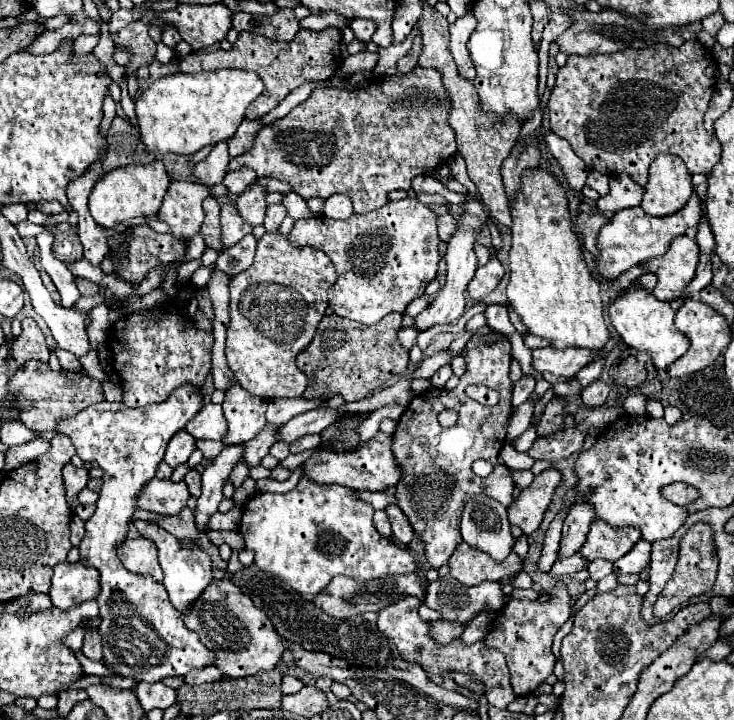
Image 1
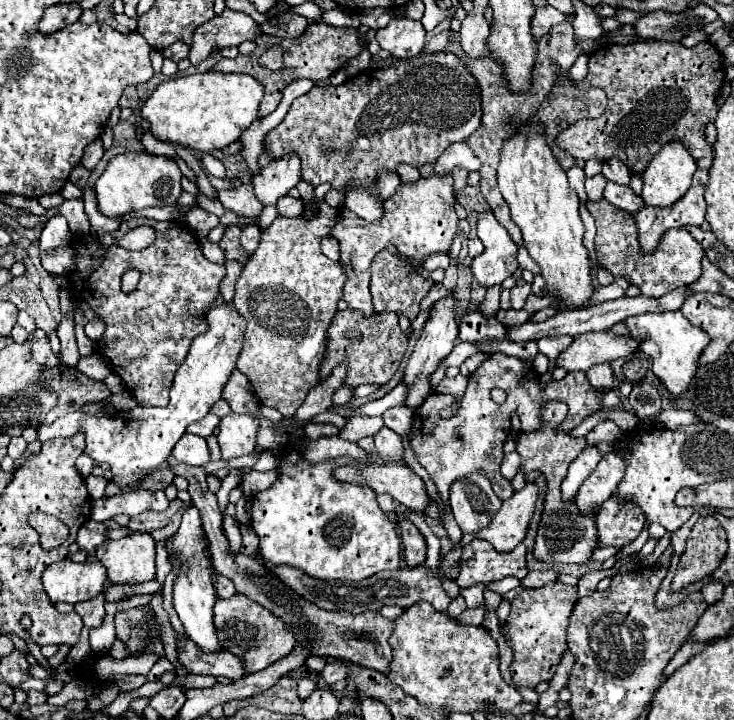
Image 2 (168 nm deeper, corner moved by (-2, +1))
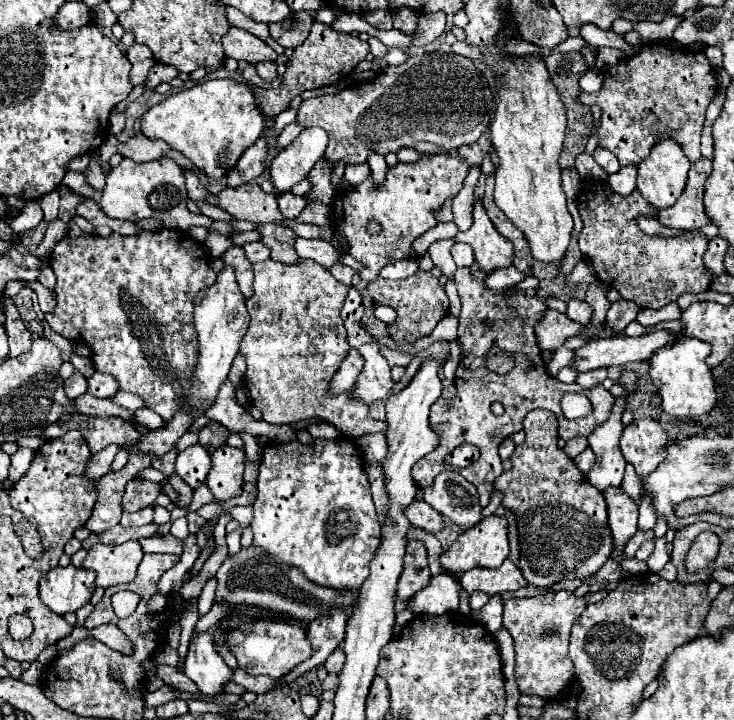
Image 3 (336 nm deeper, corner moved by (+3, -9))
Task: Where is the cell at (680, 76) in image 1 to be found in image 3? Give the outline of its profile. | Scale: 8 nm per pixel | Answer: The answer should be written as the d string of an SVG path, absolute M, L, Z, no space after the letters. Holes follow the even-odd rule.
M652 44L652 46L642 46L640 54L632 58L620 60L616 66L612 66L606 72L602 90L596 94L586 94L582 92L578 96L580 102L586 106L598 104L602 108L602 120L600 120L600 146L616 154L622 166L626 164L640 164L648 154L650 148L662 140L662 138L672 138L676 140L686 158L690 162L700 160L700 136L702 136L702 124L704 124L704 112L710 104L710 100L716 94L716 74L714 68L710 66L708 58L700 48L684 48L684 46L668 46L668 44Z

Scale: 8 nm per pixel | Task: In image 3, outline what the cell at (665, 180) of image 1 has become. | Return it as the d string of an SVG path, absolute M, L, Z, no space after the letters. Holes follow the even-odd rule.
M660 140L652 146L648 158L638 164L638 190L658 210L672 206L686 186L690 162L680 144Z

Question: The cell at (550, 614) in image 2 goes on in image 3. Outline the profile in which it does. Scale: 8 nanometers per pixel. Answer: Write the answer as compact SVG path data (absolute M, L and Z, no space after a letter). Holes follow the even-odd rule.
M566 590L546 592L532 598L510 598L504 602L504 628L514 640L516 682L522 694L536 694L550 702L564 698L574 678L574 664L568 656L570 630L584 608L586 598Z

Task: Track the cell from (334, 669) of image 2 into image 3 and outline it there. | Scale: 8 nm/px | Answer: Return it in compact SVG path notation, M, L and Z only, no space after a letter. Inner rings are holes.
M336 648L332 652L332 656L328 656L328 660L324 662L324 668L328 670L328 674L340 674L342 664L344 664L344 650Z

